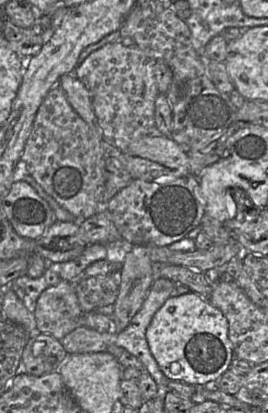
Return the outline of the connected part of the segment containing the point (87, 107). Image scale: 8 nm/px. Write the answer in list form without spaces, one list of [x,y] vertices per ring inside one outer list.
[[[74,73],[61,76],[58,85],[65,91],[68,102],[79,116],[88,124],[96,125],[90,93]]]

